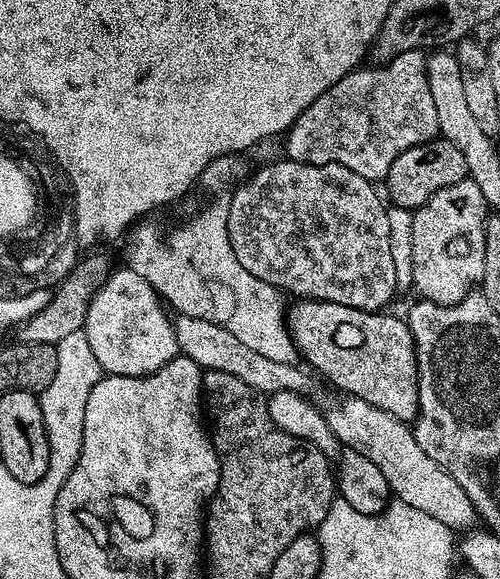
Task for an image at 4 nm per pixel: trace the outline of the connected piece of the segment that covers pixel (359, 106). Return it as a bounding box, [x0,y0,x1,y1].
[283,51,439,181]

